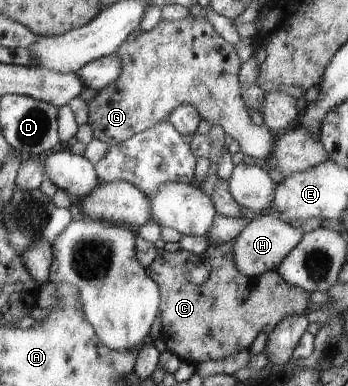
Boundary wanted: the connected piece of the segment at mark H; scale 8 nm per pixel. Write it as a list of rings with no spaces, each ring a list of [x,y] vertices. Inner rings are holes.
[[[264,214],[250,220],[246,227],[233,239],[233,254],[236,266],[248,277],[258,277],[276,270],[278,264],[300,243],[305,233],[301,227],[294,228],[282,219]]]

